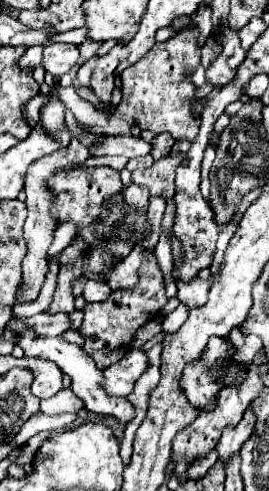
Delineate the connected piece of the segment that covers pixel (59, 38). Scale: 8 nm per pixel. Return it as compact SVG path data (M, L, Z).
M86 27L70 30L65 33L54 35L48 42L48 45L53 43L72 43L80 45L87 39L88 29Z

